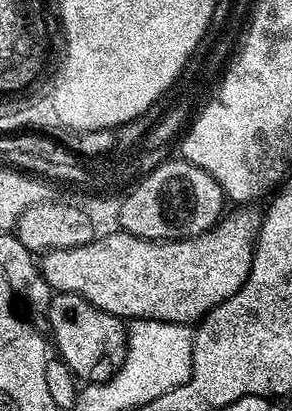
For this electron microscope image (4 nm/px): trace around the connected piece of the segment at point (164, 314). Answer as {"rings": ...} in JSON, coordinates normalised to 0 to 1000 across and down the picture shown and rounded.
{"rings":[[[870,501],[777,513],[733,552],[634,582],[497,584],[421,560],[288,599],[178,608],[137,633],[144,674],[188,713],[243,710],[432,783],[541,779],[558,793],[651,788],[795,725],[856,664],[901,518]]]}

